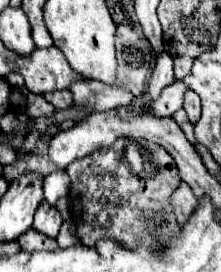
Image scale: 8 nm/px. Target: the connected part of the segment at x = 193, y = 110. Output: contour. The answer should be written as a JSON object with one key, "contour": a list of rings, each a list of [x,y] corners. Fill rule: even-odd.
{"contour":[[[189,90],[189,92],[185,94],[185,104],[183,104],[183,108],[185,108],[187,118],[191,120],[191,124],[195,124],[195,122],[199,120],[199,116],[201,116],[201,102],[199,102],[199,96],[197,96],[193,90]]]}

